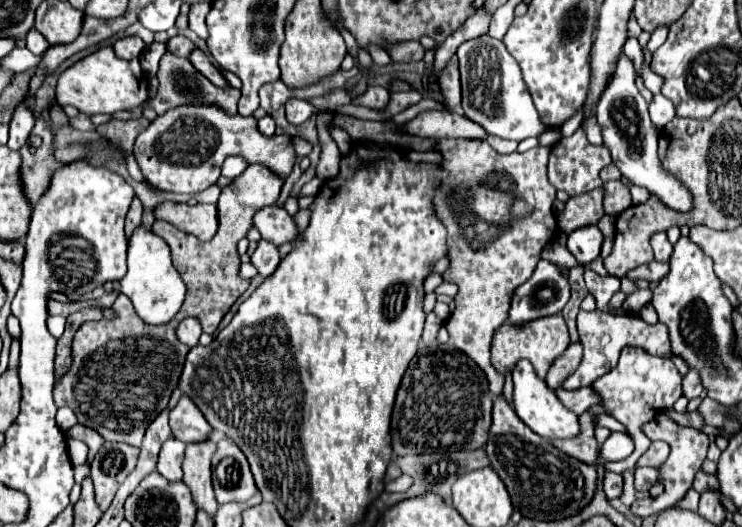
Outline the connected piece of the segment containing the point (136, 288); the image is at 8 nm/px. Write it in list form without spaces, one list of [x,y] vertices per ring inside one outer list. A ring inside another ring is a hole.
[[[141,224],[129,238],[127,264],[129,264],[127,276],[119,282],[121,292],[131,298],[139,318],[143,318],[147,324],[165,324],[169,318],[177,314],[185,298],[185,284],[171,262],[169,244],[161,236],[157,236],[151,228],[145,228]]]

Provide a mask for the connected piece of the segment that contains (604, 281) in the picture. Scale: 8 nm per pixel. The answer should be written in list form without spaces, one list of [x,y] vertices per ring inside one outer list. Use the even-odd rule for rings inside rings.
[[[585,270],[585,284],[589,288],[589,292],[595,296],[597,300],[597,308],[607,310],[607,312],[615,312],[615,314],[625,314],[625,310],[609,310],[607,304],[613,296],[613,292],[619,290],[619,278],[613,276],[599,276],[593,270]]]

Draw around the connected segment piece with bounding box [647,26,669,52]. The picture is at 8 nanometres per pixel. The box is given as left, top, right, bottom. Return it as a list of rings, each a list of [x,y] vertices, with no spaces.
[[[657,26],[657,30],[655,30],[655,34],[651,34],[651,40],[649,40],[649,44],[647,44],[647,48],[651,50],[651,52],[655,52],[665,40],[667,40],[667,32],[669,32],[669,28],[665,28],[665,26]]]

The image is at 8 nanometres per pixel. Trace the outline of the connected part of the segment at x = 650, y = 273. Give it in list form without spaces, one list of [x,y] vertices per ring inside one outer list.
[[[649,262],[649,264],[643,264],[643,266],[637,266],[633,270],[629,270],[625,276],[629,280],[647,280],[647,282],[653,282],[653,280],[661,280],[669,270],[669,264],[667,262]]]

